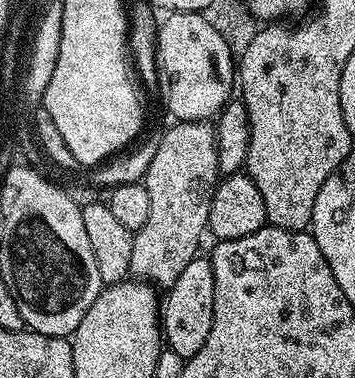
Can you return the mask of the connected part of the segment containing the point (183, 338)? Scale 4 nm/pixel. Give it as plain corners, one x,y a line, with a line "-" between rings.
198,256
190,260
178,280
174,280
172,287
163,295
160,324
167,349
185,360
193,358
198,348
206,344
206,336
210,336
210,324
214,324
214,272
207,257

